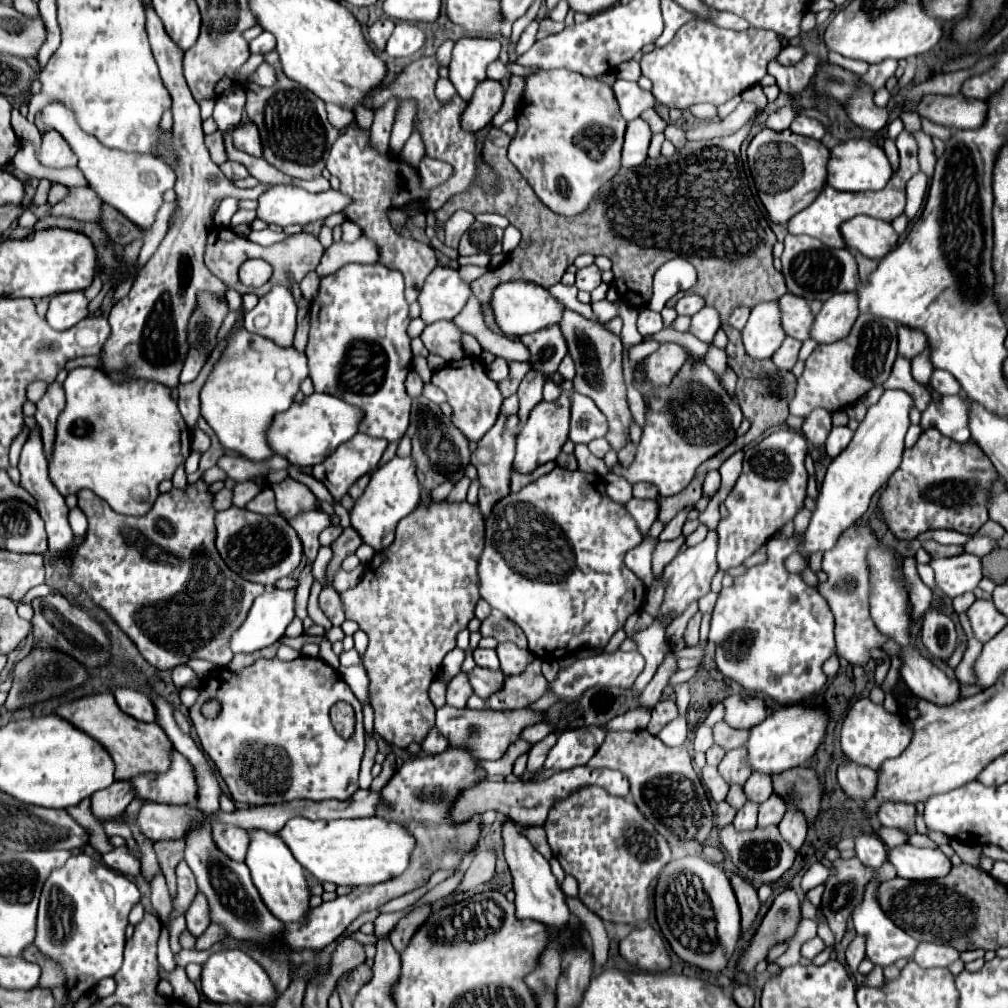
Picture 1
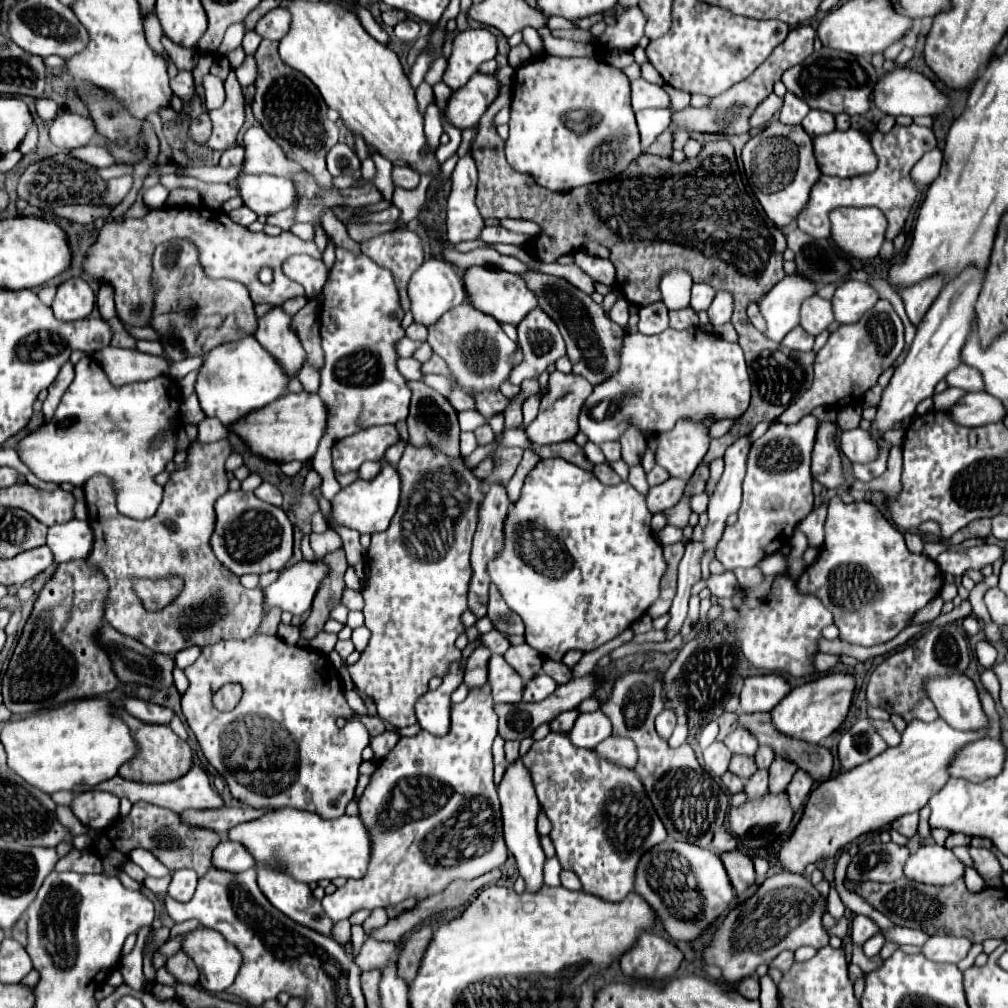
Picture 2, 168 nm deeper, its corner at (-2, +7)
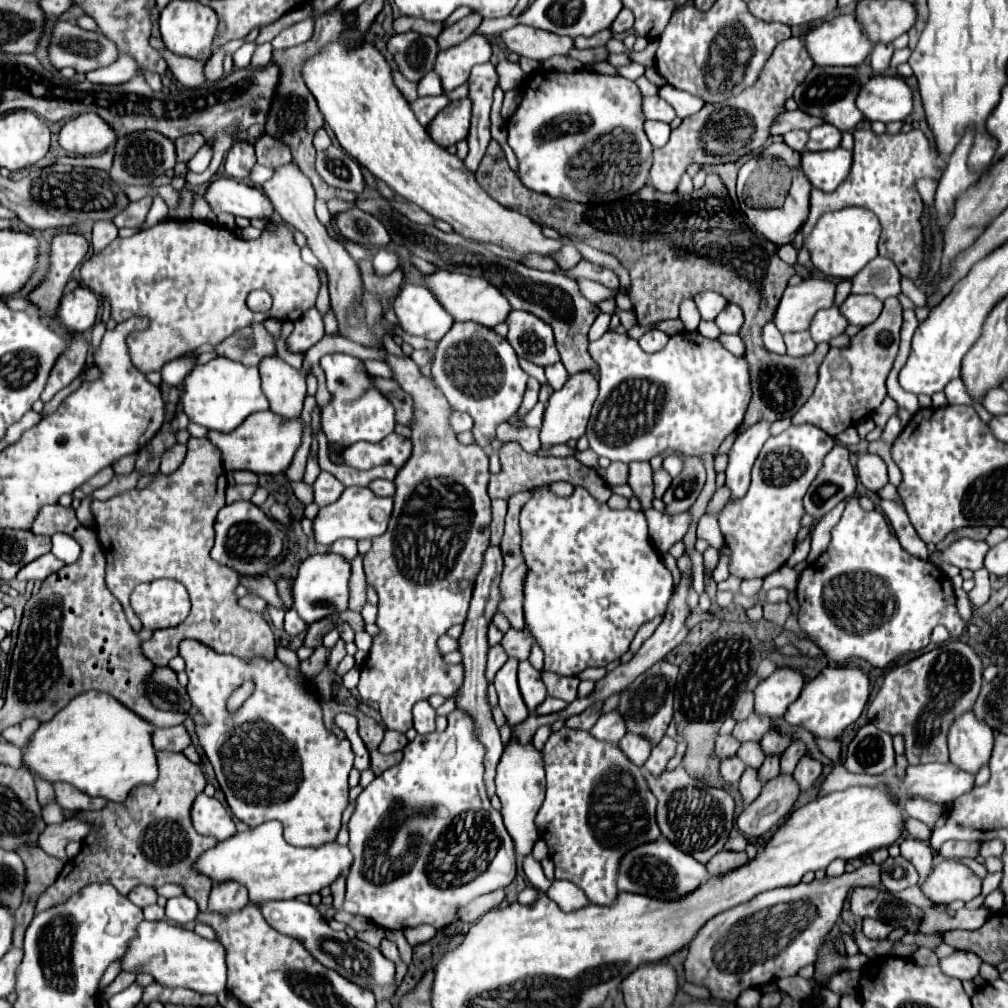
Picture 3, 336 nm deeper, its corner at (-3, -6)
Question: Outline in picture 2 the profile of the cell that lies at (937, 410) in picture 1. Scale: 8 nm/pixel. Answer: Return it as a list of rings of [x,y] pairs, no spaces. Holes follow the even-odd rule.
[[[987,392],[965,394],[949,412],[953,414],[955,422],[965,426],[987,426],[1005,418],[1005,406],[1001,406],[1001,400]]]

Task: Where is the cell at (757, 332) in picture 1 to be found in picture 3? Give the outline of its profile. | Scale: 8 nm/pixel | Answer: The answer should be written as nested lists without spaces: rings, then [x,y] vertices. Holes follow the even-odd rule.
[[[814,277],[804,279],[794,287],[786,287],[774,315],[774,325],[778,331],[784,335],[808,329],[816,311],[834,303],[834,289],[836,285],[832,281]]]

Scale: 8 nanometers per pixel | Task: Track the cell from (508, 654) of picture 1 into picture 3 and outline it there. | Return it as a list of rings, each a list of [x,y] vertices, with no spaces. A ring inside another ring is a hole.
[[[520,661],[518,665],[518,683],[520,683],[520,693],[526,701],[526,707],[530,713],[546,699],[546,687],[542,683],[540,671],[536,671],[528,661]]]

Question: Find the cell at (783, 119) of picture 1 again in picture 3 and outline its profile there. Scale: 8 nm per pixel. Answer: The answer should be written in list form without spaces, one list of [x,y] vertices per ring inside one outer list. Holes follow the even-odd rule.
[[[794,129],[794,131],[788,131],[784,135],[784,143],[790,145],[792,149],[796,149],[796,151],[804,151],[806,141],[808,141],[808,133],[802,131],[802,129]]]

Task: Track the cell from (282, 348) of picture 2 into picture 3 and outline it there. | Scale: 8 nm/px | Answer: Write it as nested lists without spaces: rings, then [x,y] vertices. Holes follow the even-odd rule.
[[[268,355],[260,363],[260,377],[270,409],[288,419],[298,417],[306,397],[306,375],[278,355]]]

